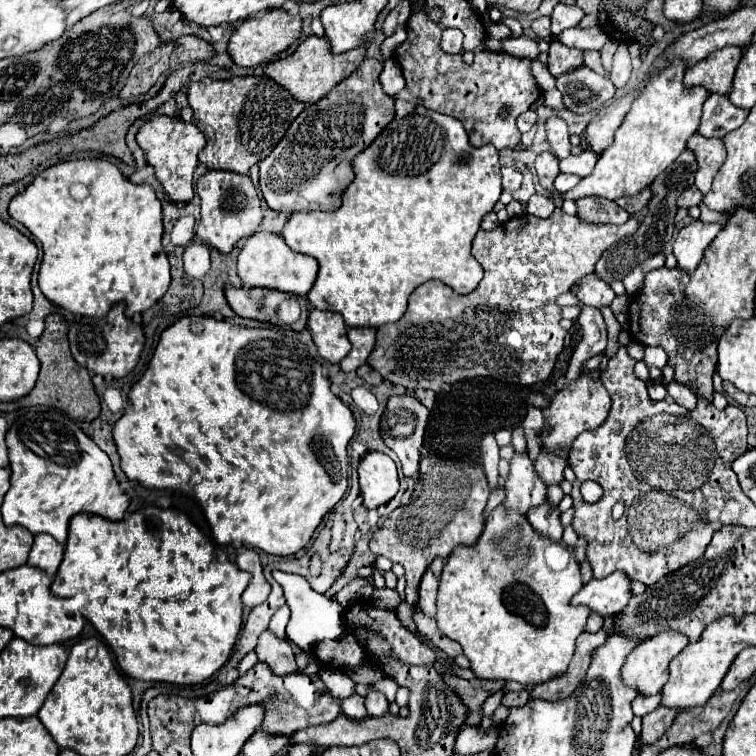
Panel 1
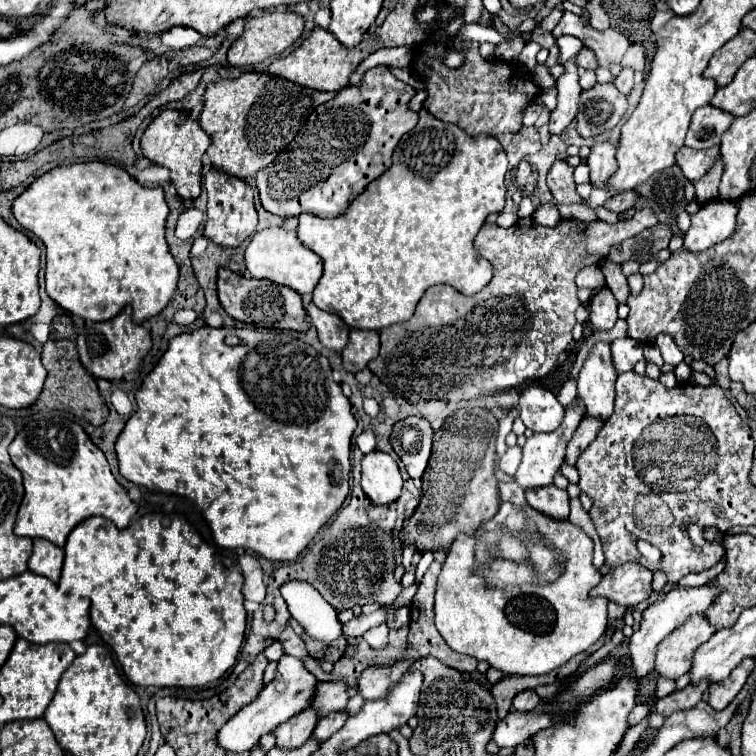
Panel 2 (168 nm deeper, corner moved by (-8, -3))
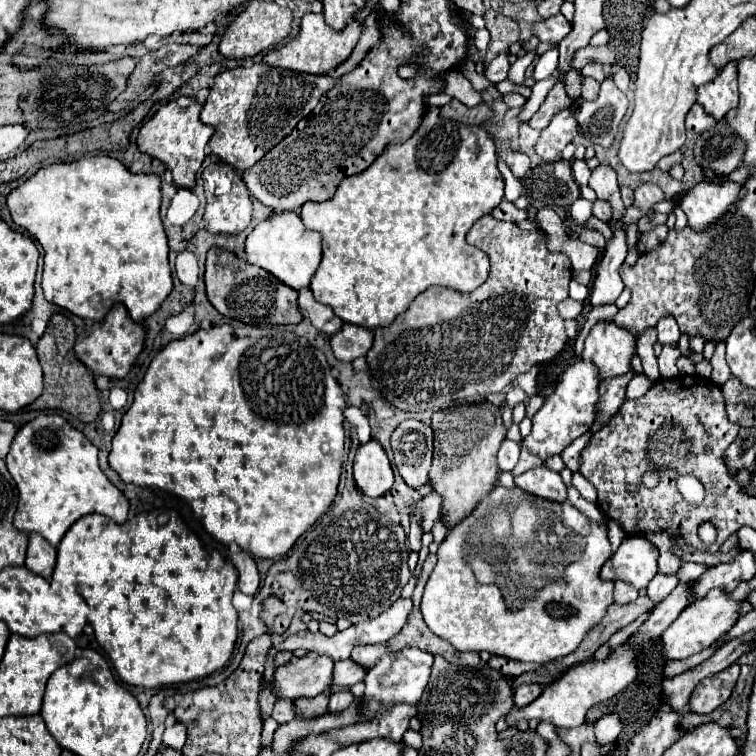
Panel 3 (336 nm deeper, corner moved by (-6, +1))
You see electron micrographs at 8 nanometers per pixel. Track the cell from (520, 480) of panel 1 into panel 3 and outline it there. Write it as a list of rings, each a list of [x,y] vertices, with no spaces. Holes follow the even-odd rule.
[[[580,358],[572,366],[568,366],[554,392],[544,398],[542,408],[534,414],[532,432],[522,440],[522,444],[530,452],[538,454],[542,460],[554,454],[562,454],[566,446],[570,446],[576,438],[588,432],[590,424],[594,424],[594,412],[598,410],[598,386],[598,370],[588,360]]]

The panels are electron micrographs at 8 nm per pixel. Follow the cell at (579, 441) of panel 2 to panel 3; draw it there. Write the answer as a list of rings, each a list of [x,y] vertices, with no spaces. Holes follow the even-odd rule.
[[[634,370],[622,374],[622,376],[614,376],[610,380],[604,380],[600,384],[600,408],[596,414],[596,424],[592,426],[592,432],[598,432],[604,424],[608,424],[612,420],[612,416],[618,412],[618,408],[624,402],[624,394],[626,394],[626,386],[632,380]]]

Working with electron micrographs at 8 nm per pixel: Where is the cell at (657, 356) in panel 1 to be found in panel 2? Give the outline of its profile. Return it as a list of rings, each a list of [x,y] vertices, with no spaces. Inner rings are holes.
[[[660,334],[660,336],[656,338],[656,344],[658,344],[658,348],[660,348],[662,358],[664,358],[664,362],[666,362],[666,364],[676,366],[676,364],[680,364],[680,362],[684,360],[684,354],[678,350],[678,346],[676,346],[676,344],[674,344],[674,340],[672,340],[672,336]]]

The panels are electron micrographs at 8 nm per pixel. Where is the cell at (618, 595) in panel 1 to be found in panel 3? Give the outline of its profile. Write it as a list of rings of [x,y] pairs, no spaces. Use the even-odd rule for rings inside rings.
[[[626,536],[620,548],[602,566],[602,580],[626,580],[634,588],[642,590],[656,576],[658,548],[644,536]]]

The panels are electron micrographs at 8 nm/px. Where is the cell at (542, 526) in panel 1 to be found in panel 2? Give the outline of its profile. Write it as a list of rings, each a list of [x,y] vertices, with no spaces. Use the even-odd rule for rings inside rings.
[[[554,484],[546,488],[536,488],[526,492],[528,504],[538,510],[540,514],[552,518],[552,520],[568,520],[570,506],[568,506],[568,492],[556,488]]]

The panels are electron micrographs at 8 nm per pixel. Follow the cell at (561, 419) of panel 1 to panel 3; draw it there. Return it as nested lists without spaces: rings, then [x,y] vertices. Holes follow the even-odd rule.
[[[602,320],[590,330],[582,358],[596,364],[602,380],[620,376],[630,368],[630,360],[636,352],[636,340],[636,332],[618,328],[612,320]]]

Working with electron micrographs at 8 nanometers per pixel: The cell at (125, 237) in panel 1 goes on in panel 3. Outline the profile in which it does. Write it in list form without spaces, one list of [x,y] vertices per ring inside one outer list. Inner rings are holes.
[[[110,156],[50,164],[8,196],[8,208],[14,224],[26,228],[44,250],[46,300],[74,316],[102,320],[112,304],[122,302],[132,320],[140,322],[154,314],[172,292],[156,174],[132,174]],[[94,294],[102,298],[100,310],[90,304]]]

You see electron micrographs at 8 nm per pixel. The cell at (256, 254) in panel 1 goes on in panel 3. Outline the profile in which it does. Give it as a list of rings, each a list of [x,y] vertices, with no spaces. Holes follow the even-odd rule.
[[[274,212],[270,218],[260,222],[246,238],[246,262],[264,268],[294,290],[310,284],[320,260],[322,236],[314,230],[308,230],[302,224],[302,218],[294,212]]]

